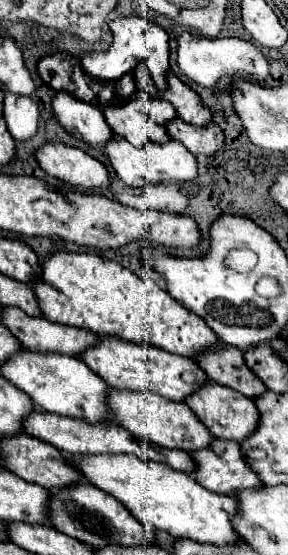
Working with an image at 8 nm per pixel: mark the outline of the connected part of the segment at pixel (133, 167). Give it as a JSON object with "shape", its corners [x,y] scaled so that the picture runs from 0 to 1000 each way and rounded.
{"shape":[[[392,245],[365,263],[344,263],[344,270],[372,281],[385,292],[399,317],[434,328],[441,335],[462,339],[497,339],[517,332],[615,332],[615,328],[649,328],[684,317],[684,288],[677,281],[615,252],[580,252],[580,256],[503,256],[490,267],[469,267],[420,245]]]}

